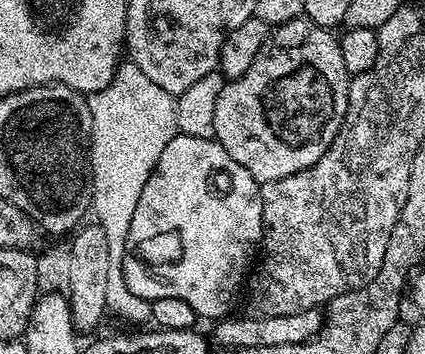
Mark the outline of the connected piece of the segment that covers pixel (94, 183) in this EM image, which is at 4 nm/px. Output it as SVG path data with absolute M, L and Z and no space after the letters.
M131 61L117 66L116 76L106 89L87 96L92 134L90 136L90 186L91 210L95 222L106 233L110 249L110 270L106 280L106 305L111 314L128 323L144 325L152 318L152 304L147 299L130 293L124 276L124 242L130 233L130 221L134 221L134 209L138 209L138 197L146 189L146 181L152 176L156 162L162 157L162 149L178 134L176 129L176 99L166 89L158 89L146 73Z

